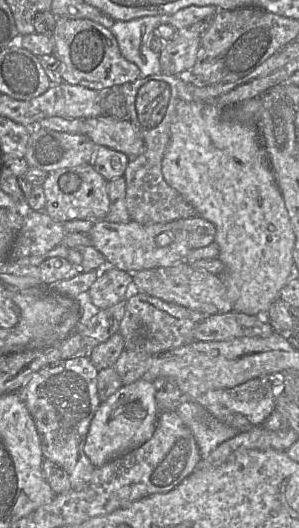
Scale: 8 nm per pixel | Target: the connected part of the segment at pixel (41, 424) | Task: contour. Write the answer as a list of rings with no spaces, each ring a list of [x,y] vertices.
[[[80,354],[40,369],[17,392],[34,419],[44,459],[65,470],[73,490],[83,489],[95,469],[83,447],[91,421],[101,404],[97,392],[98,373],[88,354]]]

